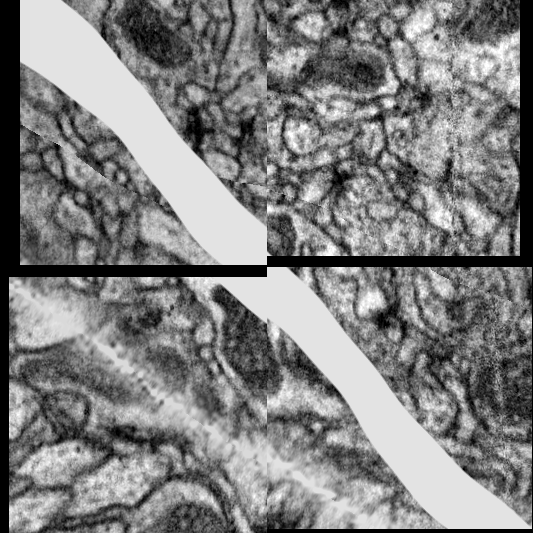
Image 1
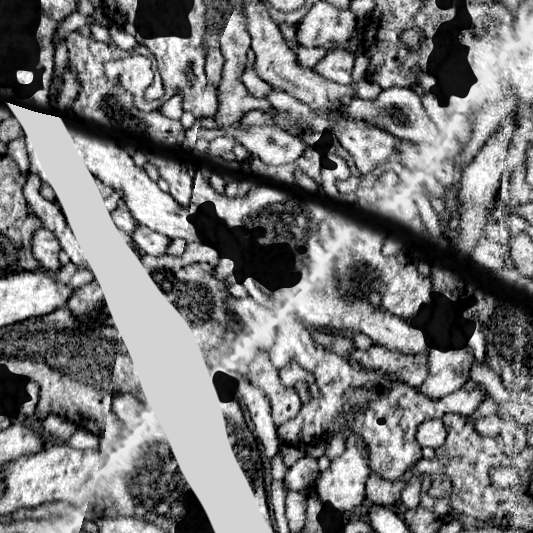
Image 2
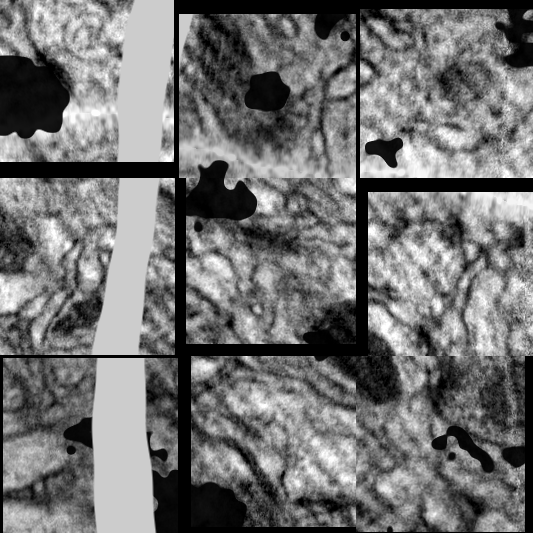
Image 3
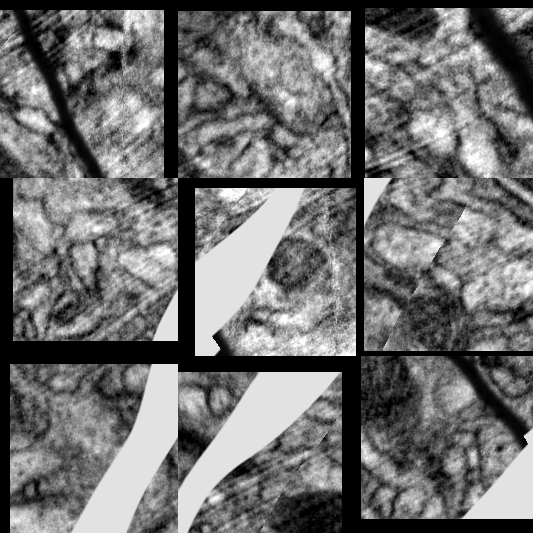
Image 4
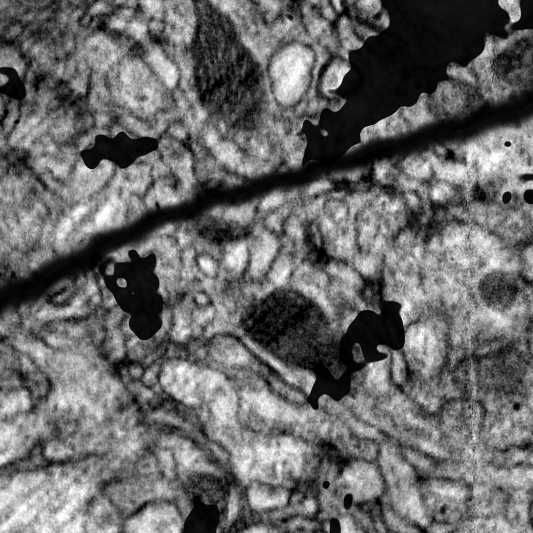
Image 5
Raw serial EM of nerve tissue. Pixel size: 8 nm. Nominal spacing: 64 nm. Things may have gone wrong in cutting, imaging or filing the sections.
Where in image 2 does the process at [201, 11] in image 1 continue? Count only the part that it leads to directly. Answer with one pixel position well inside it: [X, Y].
[173, 108]

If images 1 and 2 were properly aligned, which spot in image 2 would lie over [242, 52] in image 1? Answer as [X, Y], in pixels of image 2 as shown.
[234, 92]

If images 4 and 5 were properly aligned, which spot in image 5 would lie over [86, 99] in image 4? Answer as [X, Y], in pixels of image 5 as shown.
[427, 231]

